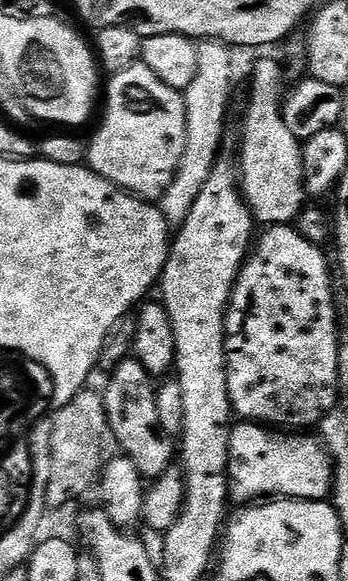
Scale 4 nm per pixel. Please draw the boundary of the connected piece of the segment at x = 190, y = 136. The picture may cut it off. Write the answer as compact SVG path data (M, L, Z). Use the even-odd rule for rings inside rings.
M220 38L200 39L196 47L197 75L183 92L187 112L187 148L183 148L183 160L179 160L175 180L171 180L165 195L159 200L163 216L173 228L180 228L187 220L195 200L199 200L199 192L203 192L203 184L207 184L213 165L217 163L222 153L221 141L225 138L225 116L229 112L229 97L233 94L234 51L231 47Z

